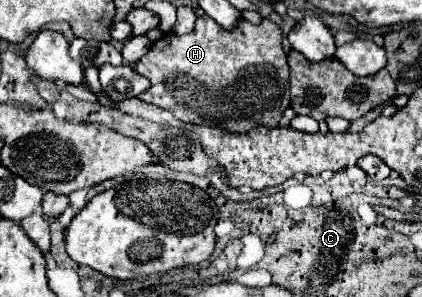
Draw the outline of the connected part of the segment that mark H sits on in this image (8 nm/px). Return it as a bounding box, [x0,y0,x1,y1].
[130,16,290,132]

